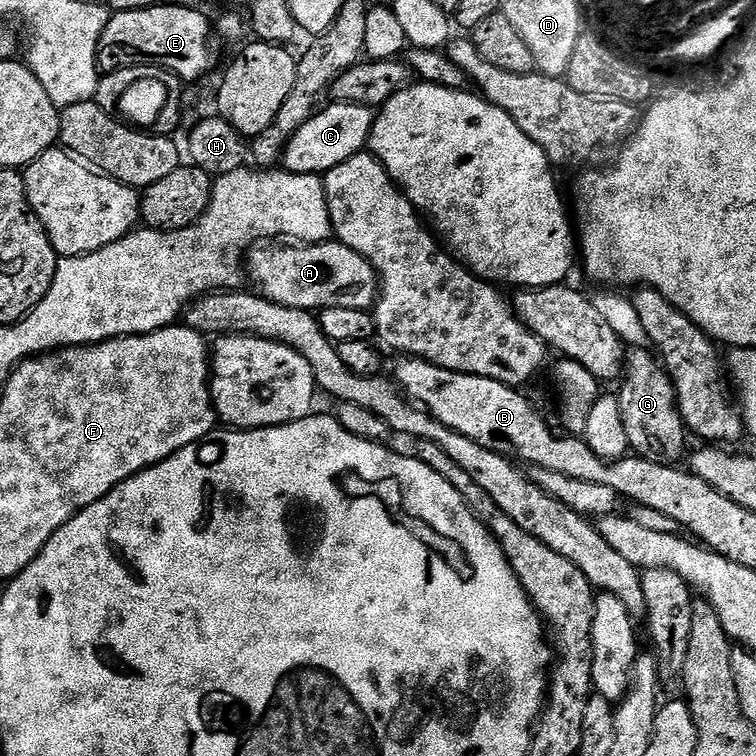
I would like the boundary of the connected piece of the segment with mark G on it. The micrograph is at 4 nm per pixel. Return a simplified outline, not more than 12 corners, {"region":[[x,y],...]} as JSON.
{"region":[[647,347],[627,349],[616,401],[629,449],[685,455],[676,388]]}

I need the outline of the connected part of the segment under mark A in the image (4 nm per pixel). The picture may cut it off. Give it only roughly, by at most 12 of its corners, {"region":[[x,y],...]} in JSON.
{"region":[[253,246],[255,291],[282,306],[371,309],[374,266],[350,246]]}

